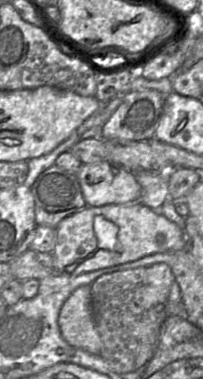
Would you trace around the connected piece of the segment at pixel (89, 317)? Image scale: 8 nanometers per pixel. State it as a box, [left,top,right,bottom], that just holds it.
[58,285,102,355]

